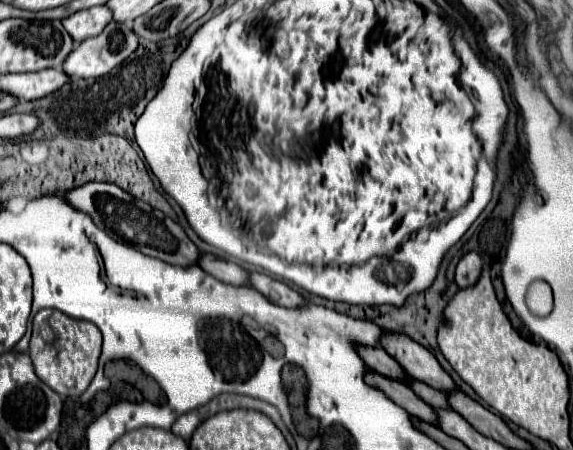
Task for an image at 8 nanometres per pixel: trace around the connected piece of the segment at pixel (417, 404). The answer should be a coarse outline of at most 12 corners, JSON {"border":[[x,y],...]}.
{"border":[[378,373],[366,383],[382,389],[392,401],[420,421],[438,427],[432,405],[408,385]]}

